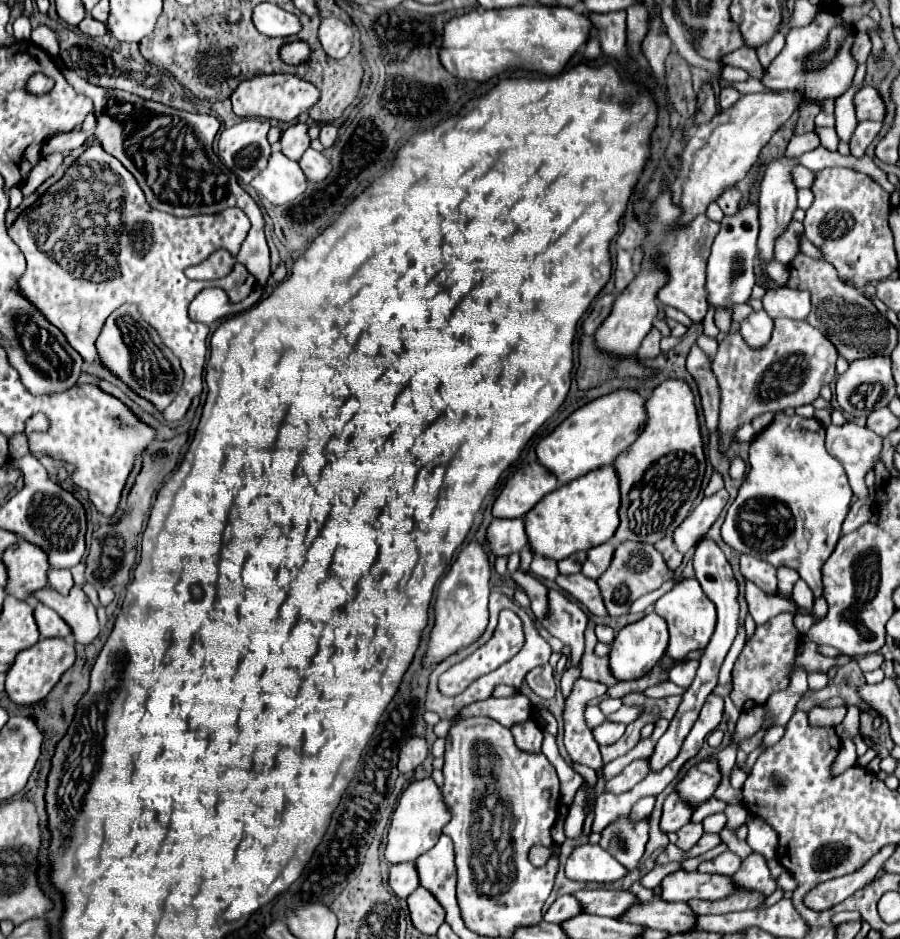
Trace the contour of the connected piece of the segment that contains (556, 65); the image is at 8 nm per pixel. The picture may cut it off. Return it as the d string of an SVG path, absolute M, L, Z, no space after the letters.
M513 6L499 10L471 10L451 18L443 28L439 58L445 70L459 80L485 82L503 70L527 68L559 74L569 58L587 42L591 32L587 16L557 6Z

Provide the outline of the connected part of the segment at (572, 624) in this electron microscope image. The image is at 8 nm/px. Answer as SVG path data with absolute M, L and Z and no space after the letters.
M549 590L549 600L551 600L551 616L543 620L543 626L571 648L571 664L579 664L583 656L585 646L583 634L589 616L579 608L577 602L569 600L559 590Z

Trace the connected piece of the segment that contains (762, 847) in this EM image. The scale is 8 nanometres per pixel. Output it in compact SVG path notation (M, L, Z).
M748 814L746 825L746 841L752 850L762 854L767 861L776 858L778 837L773 828L752 814Z

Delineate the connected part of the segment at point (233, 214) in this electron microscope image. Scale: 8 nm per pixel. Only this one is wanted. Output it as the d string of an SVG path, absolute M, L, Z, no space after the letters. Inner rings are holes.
M119 160L113 162L113 166L101 168L101 194L85 196L85 204L61 204L63 188L67 184L71 182L63 178L47 188L47 192L19 214L13 224L11 240L17 242L27 258L27 270L19 278L19 290L65 334L69 344L88 362L97 360L95 340L107 316L125 302L137 304L146 321L181 360L184 371L181 390L163 412L167 422L177 422L185 416L191 400L199 396L204 387L209 326L189 318L187 310L191 300L203 288L215 286L223 288L231 302L239 302L247 298L255 284L247 268L239 262L221 280L189 280L183 270L191 264L203 262L219 248L227 248L231 256L237 256L251 224L239 208L204 214L211 216L193 214L191 218L175 218L171 216L173 214L153 210L135 176L127 172ZM195 284L199 284L197 292Z

